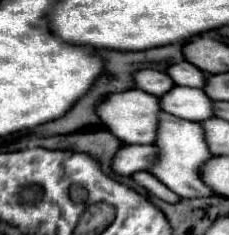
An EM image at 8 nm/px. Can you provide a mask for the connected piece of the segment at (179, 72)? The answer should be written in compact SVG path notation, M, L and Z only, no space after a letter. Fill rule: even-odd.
M178 62L178 64L170 66L168 74L172 76L172 80L176 80L176 86L201 89L204 88L204 84L208 80L208 74L190 62Z

